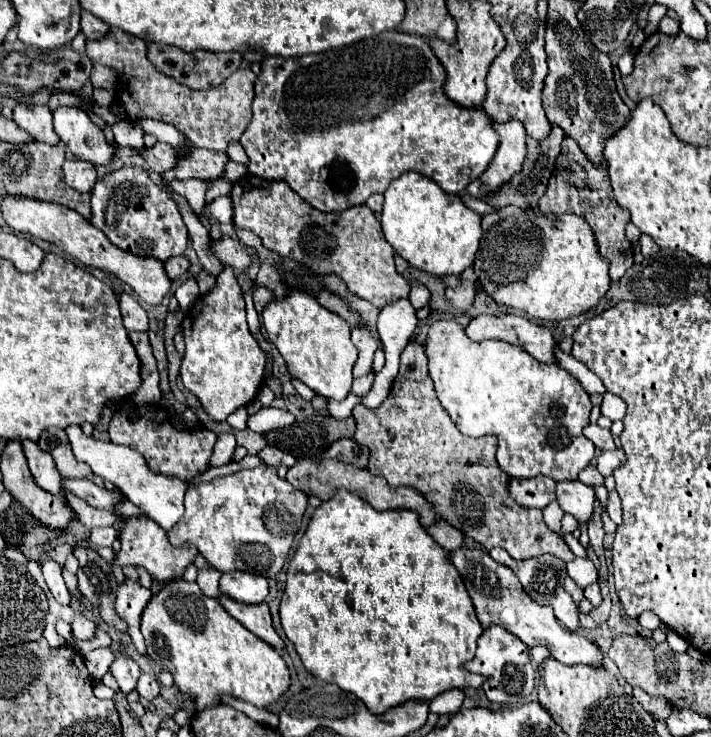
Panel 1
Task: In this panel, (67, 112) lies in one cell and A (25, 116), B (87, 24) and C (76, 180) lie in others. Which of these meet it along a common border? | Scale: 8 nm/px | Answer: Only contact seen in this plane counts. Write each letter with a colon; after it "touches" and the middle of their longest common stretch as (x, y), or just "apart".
A: touches (53, 126)
B: apart
C: touches (86, 161)

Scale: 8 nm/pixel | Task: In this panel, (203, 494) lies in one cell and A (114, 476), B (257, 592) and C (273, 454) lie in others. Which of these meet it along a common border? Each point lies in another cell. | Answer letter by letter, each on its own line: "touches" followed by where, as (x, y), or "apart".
A: touches (183, 511)
B: touches (246, 571)
C: touches (270, 465)

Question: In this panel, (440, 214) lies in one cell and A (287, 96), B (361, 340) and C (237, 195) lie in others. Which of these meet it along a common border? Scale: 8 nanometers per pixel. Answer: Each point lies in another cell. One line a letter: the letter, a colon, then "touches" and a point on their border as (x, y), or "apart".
A: touches (423, 176)
B: apart
C: touches (384, 236)

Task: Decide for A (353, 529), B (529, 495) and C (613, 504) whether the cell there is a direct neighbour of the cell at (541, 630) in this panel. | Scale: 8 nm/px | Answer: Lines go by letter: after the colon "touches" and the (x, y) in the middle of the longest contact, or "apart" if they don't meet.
A: touches (466, 590)
B: apart
C: apart

